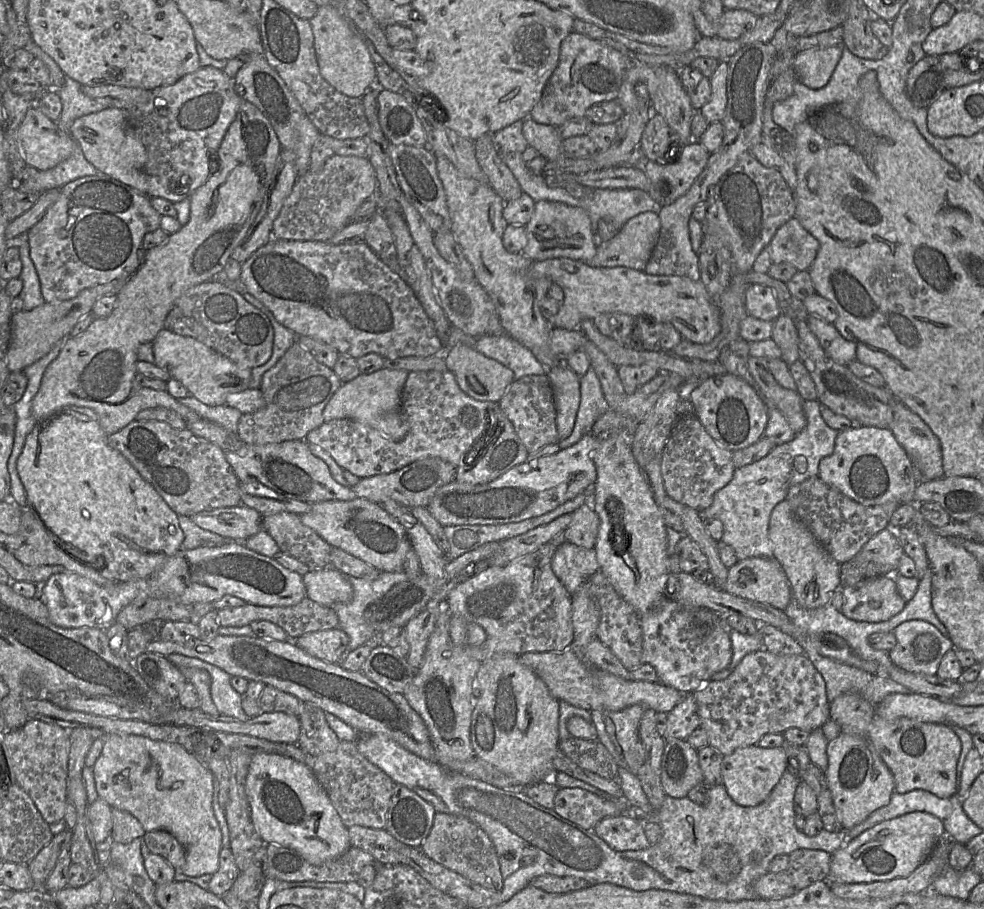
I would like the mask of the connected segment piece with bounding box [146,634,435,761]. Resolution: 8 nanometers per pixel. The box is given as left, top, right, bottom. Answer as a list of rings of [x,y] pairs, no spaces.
[[[218,634],[210,640],[198,638],[185,643],[176,643],[165,641],[158,637],[147,645],[146,652],[166,657],[170,654],[182,654],[198,658],[223,669],[231,676],[240,676],[249,681],[258,681],[265,685],[273,686],[283,692],[294,695],[304,703],[314,704],[325,712],[337,716],[361,735],[384,734],[415,755],[428,761],[435,761],[435,750],[429,731],[423,719],[409,705],[404,693],[389,692],[371,681],[361,671],[352,672],[344,669],[341,664],[329,663],[311,656],[298,647],[293,640],[280,642],[258,636]]]

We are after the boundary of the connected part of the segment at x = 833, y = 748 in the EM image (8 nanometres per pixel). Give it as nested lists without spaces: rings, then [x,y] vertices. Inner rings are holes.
[[[841,733],[829,741],[827,757],[828,764],[824,775],[842,830],[852,829],[876,810],[890,803],[895,793],[894,777],[868,737]]]

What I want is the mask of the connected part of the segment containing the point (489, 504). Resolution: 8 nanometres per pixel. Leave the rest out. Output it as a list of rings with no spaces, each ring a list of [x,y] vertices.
[[[588,433],[576,444],[560,449],[549,456],[527,460],[488,483],[472,485],[453,480],[436,491],[427,508],[443,527],[507,524],[543,515],[578,494],[584,493],[588,486],[595,484],[597,474],[594,462],[591,459],[591,452],[599,447],[600,438]]]

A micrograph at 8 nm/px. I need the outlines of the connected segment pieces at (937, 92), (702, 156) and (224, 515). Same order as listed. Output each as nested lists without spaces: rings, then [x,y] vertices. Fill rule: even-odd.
[[[926,55],[910,69],[906,95],[916,107],[928,108],[945,90],[939,56]]]
[[[698,141],[683,147],[679,158],[671,163],[644,161],[649,181],[648,194],[662,207],[672,204],[684,195],[706,167],[711,153]]]
[[[243,504],[199,512],[191,519],[202,529],[228,540],[245,541],[263,530],[263,516]]]

